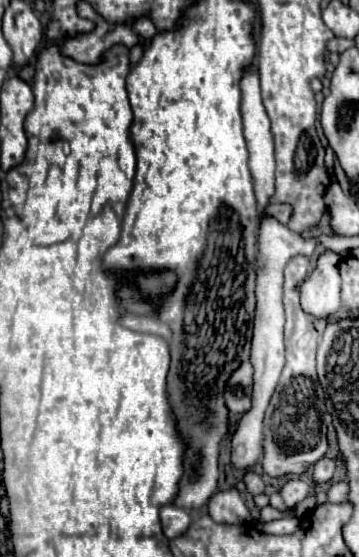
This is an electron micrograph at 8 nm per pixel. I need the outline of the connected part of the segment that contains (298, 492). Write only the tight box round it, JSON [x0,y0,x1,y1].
[281,479,309,507]

